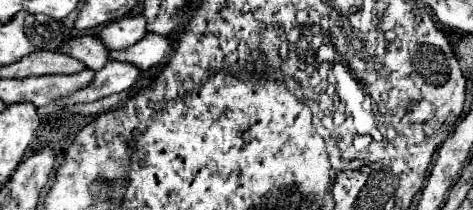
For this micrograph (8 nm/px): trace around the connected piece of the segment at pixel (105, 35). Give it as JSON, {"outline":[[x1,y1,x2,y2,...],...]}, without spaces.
{"outline":[[126,17,114,23,104,25,96,37,106,45,106,49,126,49,128,45,140,41,140,37,144,37,146,25,144,25,144,17]]}

